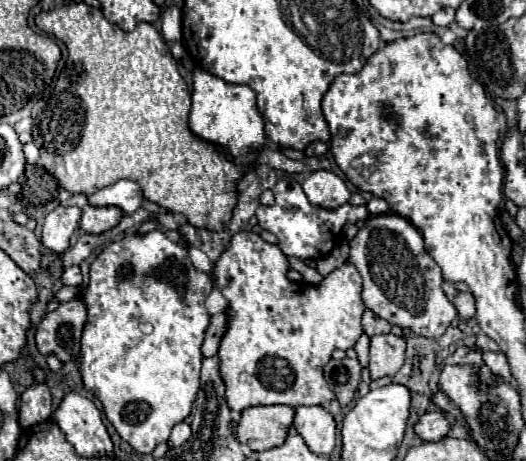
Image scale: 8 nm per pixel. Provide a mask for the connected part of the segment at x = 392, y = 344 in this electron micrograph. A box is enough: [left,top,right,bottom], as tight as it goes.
[369,333,405,379]

